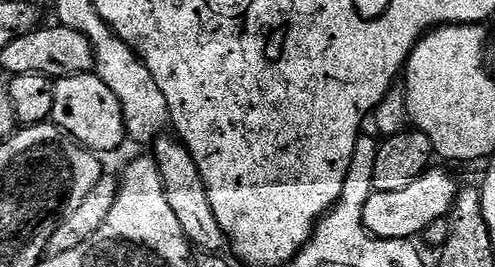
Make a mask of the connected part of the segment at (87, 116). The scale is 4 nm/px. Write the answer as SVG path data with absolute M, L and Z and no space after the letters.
M95 73L68 75L55 80L51 122L89 151L105 153L126 143L122 105L118 105L118 97L110 93L110 85L106 85L106 81L102 81Z

